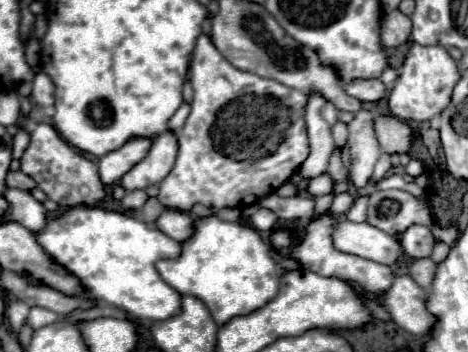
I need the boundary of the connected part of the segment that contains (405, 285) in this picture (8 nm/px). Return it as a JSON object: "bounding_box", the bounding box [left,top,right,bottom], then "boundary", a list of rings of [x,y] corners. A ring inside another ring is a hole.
{"bounding_box":[375,274,433,336],"boundary":[[[407,274],[393,276],[389,290],[377,294],[375,302],[389,312],[397,326],[415,336],[425,336],[433,324],[433,316],[425,310],[423,288],[419,288]]]}

